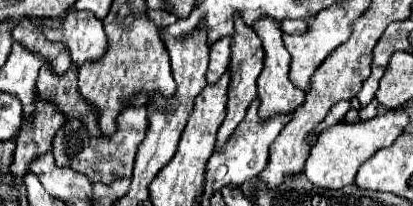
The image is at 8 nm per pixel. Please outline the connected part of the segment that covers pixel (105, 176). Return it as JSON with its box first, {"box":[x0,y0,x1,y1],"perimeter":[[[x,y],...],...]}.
{"box":[54,107,150,183],"perimeter":[[[132,107],[126,109],[120,117],[118,117],[118,131],[112,139],[108,137],[90,137],[86,127],[80,121],[68,121],[54,139],[54,159],[58,167],[70,167],[78,173],[84,173],[92,183],[112,183],[116,179],[122,177],[132,177],[132,165],[134,165],[134,157],[138,151],[138,145],[144,141],[146,129],[150,125],[148,121],[148,107]]]}

